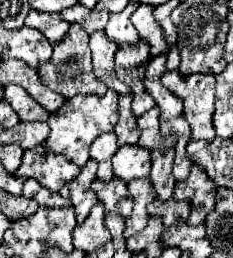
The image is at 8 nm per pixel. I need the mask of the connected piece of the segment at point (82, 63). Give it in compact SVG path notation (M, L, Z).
M70 26L66 38L54 48L54 54L50 58L50 62L38 66L38 74L44 86L48 86L50 90L62 94L64 98L74 98L76 94L96 94L96 96L104 96L106 94L106 86L102 82L98 82L94 78L92 72L92 64L90 64L90 48L88 48L88 34L80 28L80 26Z

